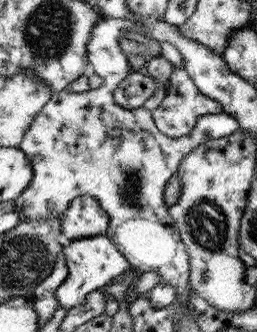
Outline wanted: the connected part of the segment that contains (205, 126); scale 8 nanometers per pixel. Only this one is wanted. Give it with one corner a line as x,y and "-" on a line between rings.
104,18
93,27
87,41
87,61
103,79
103,85
86,92
77,93
70,88
57,92
26,133
20,148
28,153
36,176
28,190
16,200
17,207
23,209
27,222
38,222
64,216
80,196
96,197
111,217
111,227
105,234
112,238
129,264
141,271
156,272
160,284
175,288
177,302
187,304
191,257
187,245
181,241
180,229
169,214
164,190
189,152
207,140
233,135
240,124
235,117
222,111
201,117
192,135
173,139
156,128
151,112
145,107
126,110
117,106
114,90
133,70
119,45
123,26
125,22
121,19

